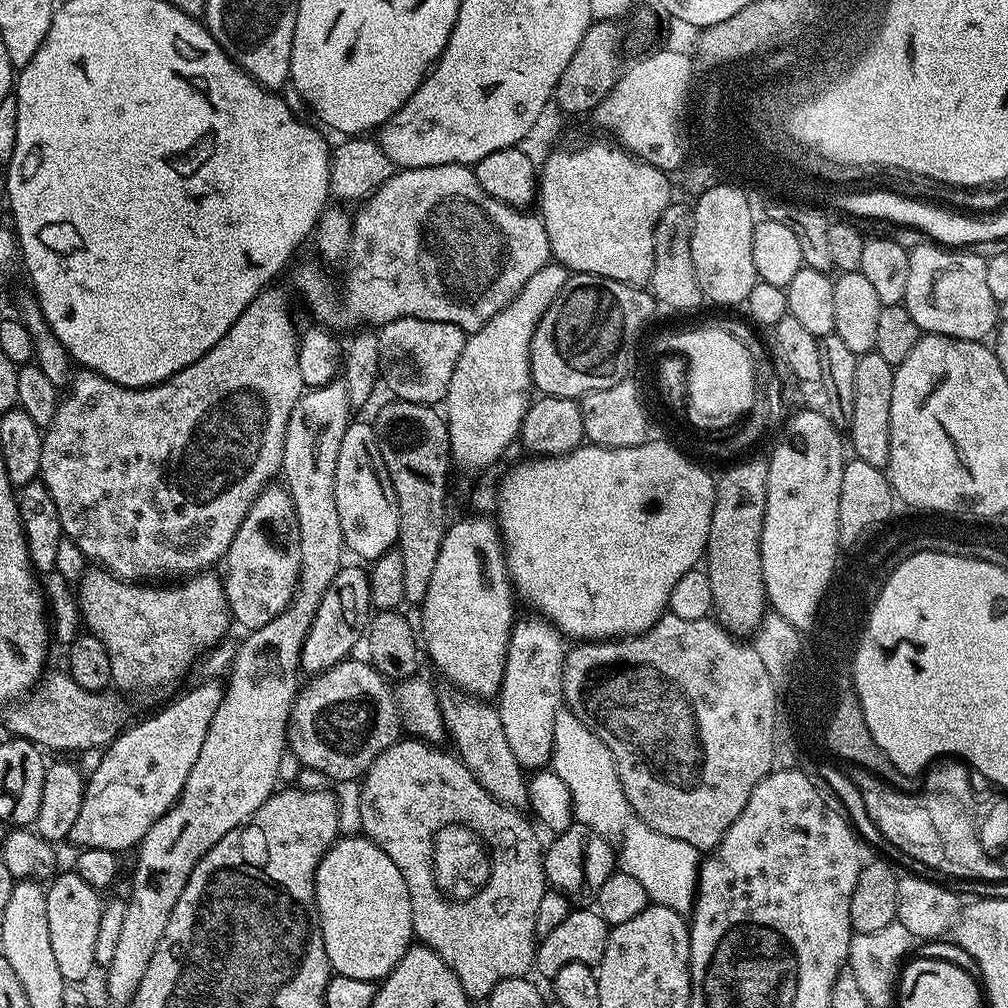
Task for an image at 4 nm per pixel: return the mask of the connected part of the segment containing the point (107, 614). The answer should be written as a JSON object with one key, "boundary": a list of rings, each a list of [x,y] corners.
{"boundary":[[[92,566],[85,571],[84,575],[78,581],[78,603],[79,615],[82,617],[82,624],[91,635],[97,636],[102,642],[102,646],[106,646],[106,654],[110,654],[110,670],[112,671],[112,684],[115,685],[121,693],[128,692],[148,692],[151,688],[160,688],[163,684],[168,684],[171,680],[176,680],[188,667],[197,663],[198,657],[209,646],[215,645],[217,642],[223,641],[224,636],[228,632],[228,624],[230,625],[230,613],[228,611],[228,599],[224,593],[224,582],[219,575],[211,576],[211,571],[205,570],[199,574],[194,574],[183,582],[176,582],[173,588],[160,588],[164,586],[153,586],[148,582],[133,582],[131,580],[122,580],[118,576],[113,576],[107,568]]]}

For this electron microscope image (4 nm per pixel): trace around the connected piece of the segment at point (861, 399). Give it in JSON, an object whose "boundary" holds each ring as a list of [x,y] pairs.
{"boundary":[[[861,352],[856,357],[854,366],[854,414],[846,429],[846,440],[850,445],[853,457],[862,462],[870,462],[870,466],[887,469],[890,458],[890,398],[894,394],[894,374],[896,369],[882,354],[877,352]]]}

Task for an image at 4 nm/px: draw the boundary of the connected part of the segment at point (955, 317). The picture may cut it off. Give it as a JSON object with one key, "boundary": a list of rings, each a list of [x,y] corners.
{"boundary":[[[925,242],[909,251],[910,274],[906,281],[904,308],[910,310],[910,318],[919,326],[921,333],[949,336],[955,340],[983,341],[991,337],[998,327],[998,301],[986,283],[987,259],[976,257],[969,250],[953,250],[935,242]]]}

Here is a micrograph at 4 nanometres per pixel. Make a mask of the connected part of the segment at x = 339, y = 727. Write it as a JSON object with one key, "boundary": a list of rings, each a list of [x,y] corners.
{"boundary":[[[352,659],[341,660],[309,680],[292,702],[287,747],[303,767],[320,771],[329,781],[359,781],[371,764],[401,739],[393,689],[371,664]]]}

